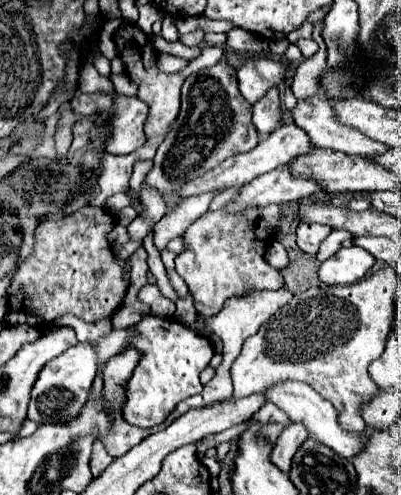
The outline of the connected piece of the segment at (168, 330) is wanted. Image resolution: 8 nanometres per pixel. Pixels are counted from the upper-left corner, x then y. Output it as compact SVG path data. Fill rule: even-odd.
M146 316L142 322L136 324L136 330L140 332L134 338L132 346L144 354L132 374L132 380L128 382L124 420L140 428L152 428L162 424L178 402L186 400L188 396L200 394L202 384L198 376L212 360L214 350L208 338L194 334L192 330L184 328L180 322L170 318Z

